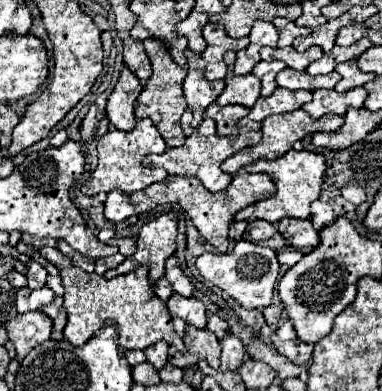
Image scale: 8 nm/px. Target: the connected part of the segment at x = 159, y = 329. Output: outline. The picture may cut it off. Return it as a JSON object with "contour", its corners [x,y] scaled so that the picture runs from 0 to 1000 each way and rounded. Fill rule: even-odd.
{"contour":[[[115,629],[105,634],[105,655],[131,665],[152,691],[157,691],[157,711],[162,711],[162,731],[173,742],[168,752],[168,788],[178,798],[178,824],[168,834],[168,864],[194,880],[194,885],[220,885],[272,829],[272,818],[298,818],[309,829],[309,849],[314,849],[314,885],[325,895],[382,895],[387,885],[408,880],[408,875],[435,875],[440,885],[455,885],[461,895],[482,895],[482,875],[471,870],[471,859],[455,849],[450,839],[450,818],[440,808],[435,777],[398,747],[398,726],[387,721],[387,685],[366,680],[340,701],[319,701],[304,711],[272,711],[272,706],[251,706],[251,701],[230,701],[215,685],[194,680],[168,650],[157,650],[147,634]]]}

